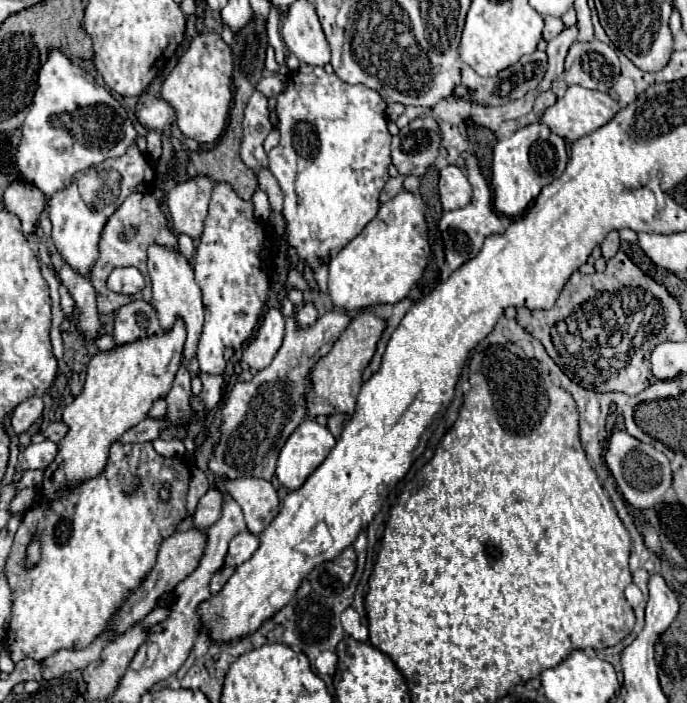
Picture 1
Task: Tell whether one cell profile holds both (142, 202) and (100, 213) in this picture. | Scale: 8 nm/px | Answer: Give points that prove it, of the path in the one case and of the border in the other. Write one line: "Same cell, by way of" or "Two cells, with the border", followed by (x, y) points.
Two cells, with the border (89, 276), (95, 261), (100, 255), (99, 243), (104, 224), (107, 224), (111, 215), (117, 211), (129, 195), (136, 192), (152, 192)

